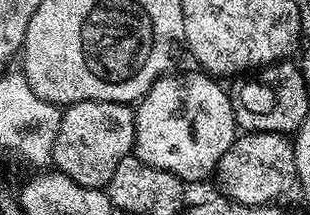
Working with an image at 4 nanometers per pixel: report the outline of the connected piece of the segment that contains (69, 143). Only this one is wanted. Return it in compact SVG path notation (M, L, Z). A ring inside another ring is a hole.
M79 102L76 106L66 107L62 115L61 128L51 153L54 169L85 188L103 190L110 185L119 165L132 157L135 149L135 110L121 102Z

